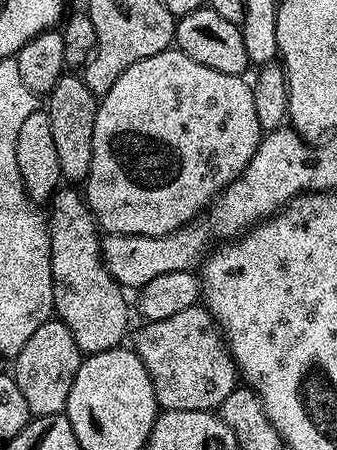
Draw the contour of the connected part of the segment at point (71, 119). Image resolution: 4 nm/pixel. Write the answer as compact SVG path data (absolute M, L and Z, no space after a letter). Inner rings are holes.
M63 73L57 85L50 90L48 102L52 141L56 144L56 158L60 161L62 178L70 185L81 184L92 165L92 133L96 125L99 96L94 95L92 89L88 89L81 74Z

